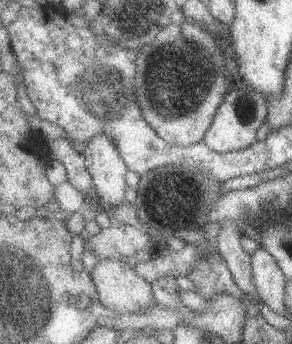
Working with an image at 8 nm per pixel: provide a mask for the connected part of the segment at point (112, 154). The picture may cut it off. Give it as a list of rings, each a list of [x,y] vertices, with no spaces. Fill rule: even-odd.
[[[104,132],[89,143],[84,156],[105,211],[125,205],[129,165],[122,157],[117,141]]]

